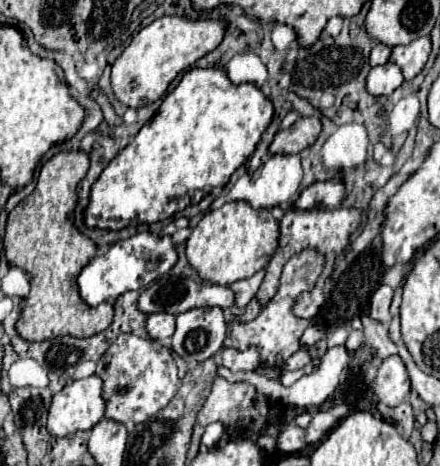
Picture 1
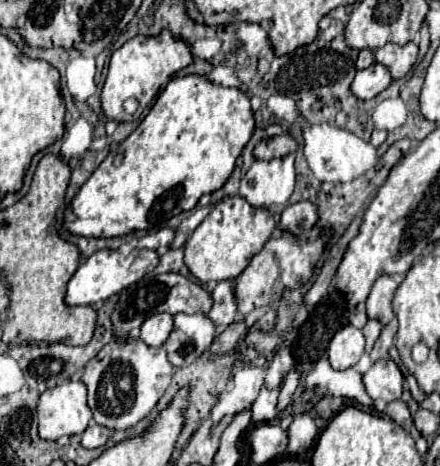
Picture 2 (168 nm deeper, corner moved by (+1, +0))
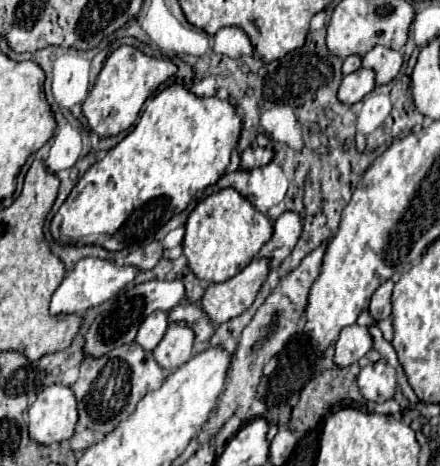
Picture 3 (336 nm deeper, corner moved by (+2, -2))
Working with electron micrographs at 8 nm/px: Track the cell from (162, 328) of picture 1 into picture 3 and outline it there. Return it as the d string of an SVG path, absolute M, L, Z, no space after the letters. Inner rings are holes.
M152 312L142 324L140 324L140 330L138 330L138 336L136 336L136 342L144 348L144 350L154 350L158 346L158 342L162 340L166 328L168 328L168 322L166 322L168 314L166 312Z

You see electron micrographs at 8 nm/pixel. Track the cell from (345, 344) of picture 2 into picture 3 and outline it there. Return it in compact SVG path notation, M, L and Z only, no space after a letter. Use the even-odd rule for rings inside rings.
M352 324L342 330L342 334L336 342L334 362L338 366L350 366L352 362L358 362L370 348L372 348L370 330L366 326Z

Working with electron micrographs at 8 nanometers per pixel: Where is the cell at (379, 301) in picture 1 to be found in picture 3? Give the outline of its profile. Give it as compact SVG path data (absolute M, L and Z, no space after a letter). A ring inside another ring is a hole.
M386 280L386 282L372 294L372 300L370 300L370 314L372 314L374 320L390 318L390 312L392 312L392 304L390 304L392 288L394 288L394 282L392 282L392 280Z

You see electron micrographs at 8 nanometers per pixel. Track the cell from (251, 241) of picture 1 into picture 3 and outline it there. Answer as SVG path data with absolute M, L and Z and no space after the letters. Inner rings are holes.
M222 188L220 192L200 200L188 214L184 228L186 234L182 248L188 258L188 268L196 274L196 278L208 282L226 282L236 276L252 262L272 236L272 222L262 212L256 212L234 188Z

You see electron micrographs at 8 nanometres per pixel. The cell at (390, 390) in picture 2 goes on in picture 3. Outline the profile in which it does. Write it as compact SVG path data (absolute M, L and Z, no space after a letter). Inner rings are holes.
M378 360L362 368L356 382L360 394L370 402L386 402L396 392L396 372L384 360Z

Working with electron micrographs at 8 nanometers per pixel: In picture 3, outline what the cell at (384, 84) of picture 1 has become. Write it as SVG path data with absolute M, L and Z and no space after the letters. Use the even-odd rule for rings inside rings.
M360 68L360 70L342 78L340 88L338 88L338 100L352 106L352 104L360 102L366 94L370 94L374 86L376 86L374 72Z

